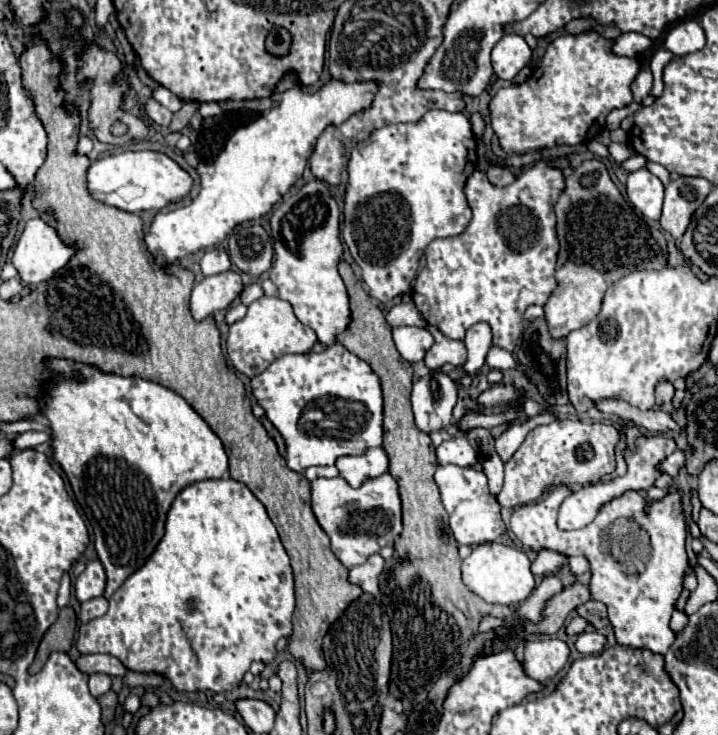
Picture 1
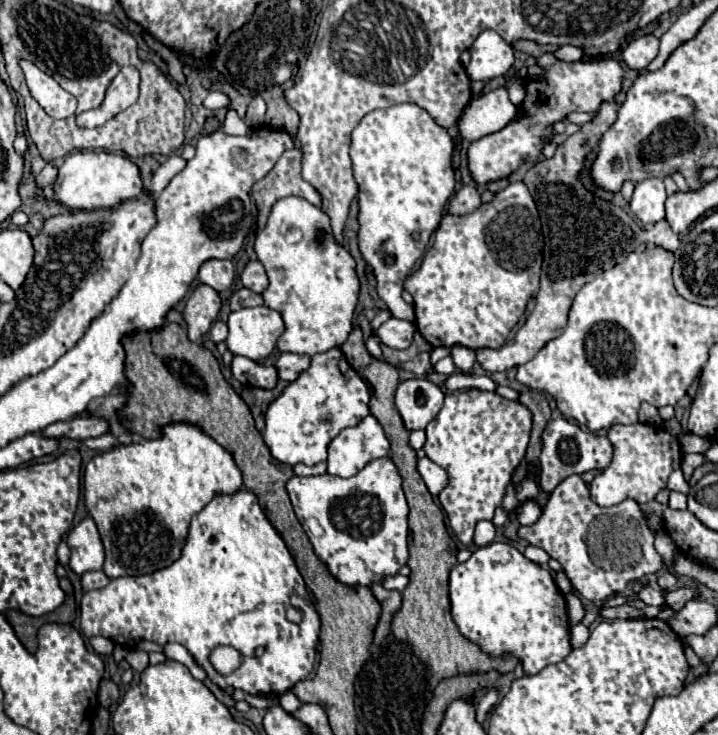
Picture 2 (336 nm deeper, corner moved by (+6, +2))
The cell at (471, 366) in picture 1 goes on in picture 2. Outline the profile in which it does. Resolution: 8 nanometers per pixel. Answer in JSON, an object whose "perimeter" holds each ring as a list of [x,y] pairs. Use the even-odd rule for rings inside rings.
{"perimeter":[[[446,355],[446,357],[442,357],[436,365],[434,365],[434,369],[438,371],[438,373],[444,373],[444,375],[452,375],[454,371],[456,371],[456,365],[454,365],[454,361],[452,361],[452,355]]]}

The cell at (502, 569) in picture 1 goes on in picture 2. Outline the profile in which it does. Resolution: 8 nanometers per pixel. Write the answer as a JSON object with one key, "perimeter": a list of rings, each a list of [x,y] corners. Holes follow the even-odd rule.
{"perimeter":[[[490,543],[486,547],[478,547],[468,561],[454,565],[450,571],[450,609],[454,623],[466,639],[478,643],[492,657],[514,653],[520,657],[528,675],[538,673],[550,663],[562,661],[572,651],[566,601],[560,595],[552,575],[508,543]]]}

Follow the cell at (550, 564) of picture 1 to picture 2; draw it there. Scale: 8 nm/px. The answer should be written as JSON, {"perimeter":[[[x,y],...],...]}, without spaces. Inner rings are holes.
{"perimeter":[[[532,545],[526,547],[524,557],[530,559],[530,561],[534,561],[534,563],[538,563],[538,565],[546,565],[546,563],[550,561],[550,557],[548,557],[548,553],[546,553],[544,549],[540,549],[540,547],[532,547]]]}

